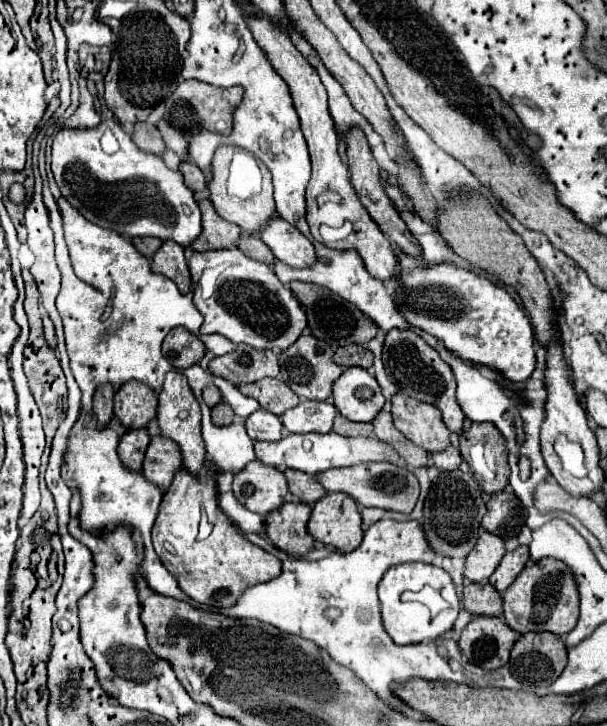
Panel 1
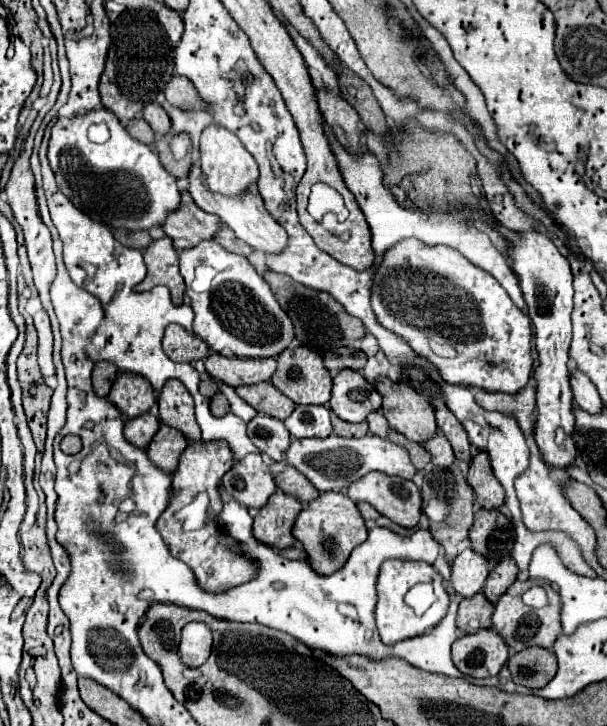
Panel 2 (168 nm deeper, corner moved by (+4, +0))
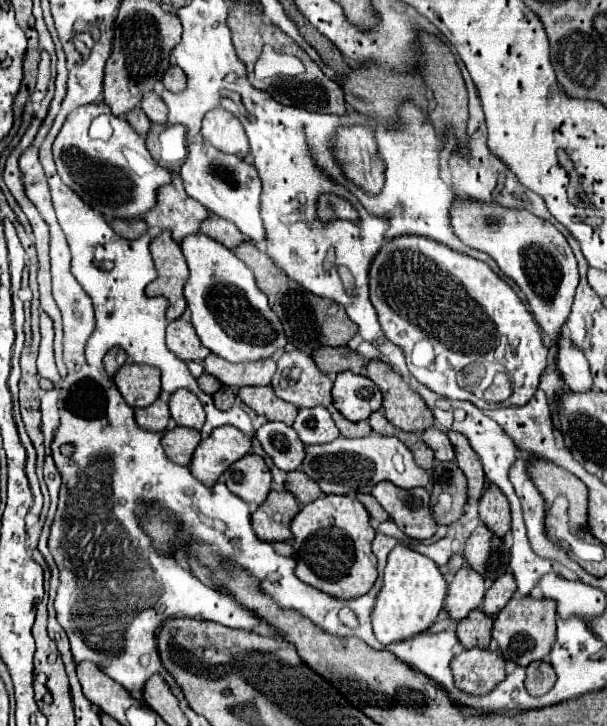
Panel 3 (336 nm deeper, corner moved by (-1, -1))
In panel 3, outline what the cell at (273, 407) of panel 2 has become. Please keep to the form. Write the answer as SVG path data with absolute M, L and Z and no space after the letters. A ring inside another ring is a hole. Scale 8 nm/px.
M269 385L267 387L241 387L239 397L257 415L267 417L267 421L283 421L285 425L291 425L297 417L297 407L279 399Z

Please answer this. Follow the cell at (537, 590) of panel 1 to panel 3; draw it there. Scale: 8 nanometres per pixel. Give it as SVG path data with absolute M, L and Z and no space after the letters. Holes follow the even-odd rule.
M511 599L505 609L497 615L493 625L493 639L499 645L501 657L505 661L515 661L519 667L527 667L533 661L541 661L549 655L553 641L555 641L555 619L557 619L557 605L551 599Z

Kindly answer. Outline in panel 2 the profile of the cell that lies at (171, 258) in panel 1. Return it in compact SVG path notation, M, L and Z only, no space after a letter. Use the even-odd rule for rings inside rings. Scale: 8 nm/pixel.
M160 238L156 242L152 242L146 250L144 250L144 262L148 268L146 278L136 286L138 292L146 292L152 290L158 284L164 284L170 288L172 294L172 302L178 306L182 304L182 296L184 296L184 280L180 276L178 270L178 252L172 246L170 238Z

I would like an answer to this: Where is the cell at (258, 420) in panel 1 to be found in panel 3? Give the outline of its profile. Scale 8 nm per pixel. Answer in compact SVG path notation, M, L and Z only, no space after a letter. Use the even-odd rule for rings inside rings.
M269 421L255 433L255 437L281 471L295 471L305 459L305 445L297 437L295 429L287 427L285 423Z

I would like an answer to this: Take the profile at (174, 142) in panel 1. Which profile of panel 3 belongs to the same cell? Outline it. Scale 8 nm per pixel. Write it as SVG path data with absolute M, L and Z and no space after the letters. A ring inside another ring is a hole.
M149 91L149 95L143 95L141 109L153 123L167 123L167 107L155 91Z

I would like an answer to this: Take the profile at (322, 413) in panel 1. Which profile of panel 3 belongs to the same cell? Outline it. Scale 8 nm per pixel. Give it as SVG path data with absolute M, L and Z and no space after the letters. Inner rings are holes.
M325 407L299 409L299 415L293 423L293 429L297 431L299 439L305 445L329 443L329 441L339 437L339 431L331 419L331 413Z

